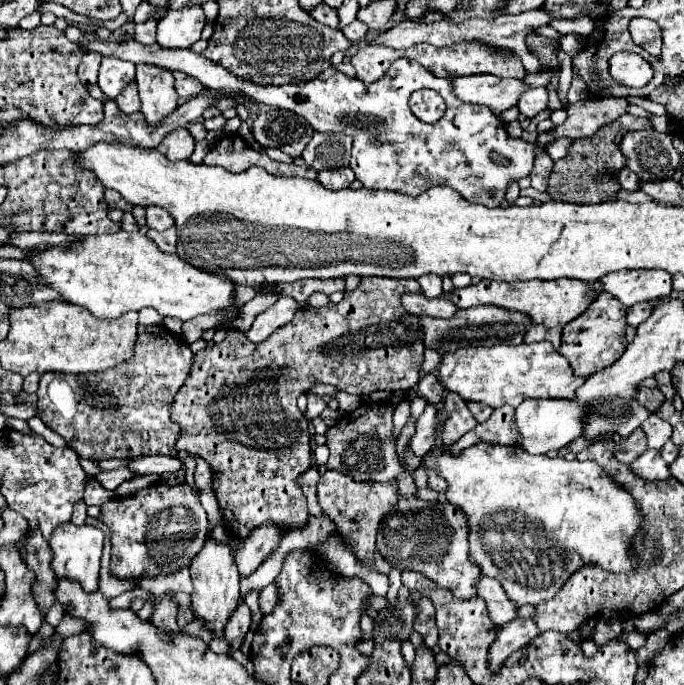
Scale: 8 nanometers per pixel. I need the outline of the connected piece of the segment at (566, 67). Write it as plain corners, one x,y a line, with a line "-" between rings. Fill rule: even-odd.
559,48
559,52
557,53
557,57
561,62
561,72
559,75
559,84
558,84
558,98
562,104
566,102
566,95
571,86
572,77
573,77
573,69
572,69
572,60
571,57
563,50

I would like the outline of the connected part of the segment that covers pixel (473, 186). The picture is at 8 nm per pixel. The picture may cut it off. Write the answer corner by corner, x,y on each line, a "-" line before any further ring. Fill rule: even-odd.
87,40
81,44
81,48
85,52
99,52
103,56
117,56
121,60
129,60
133,64
145,62
145,64
155,64
167,70
181,70
193,78
197,78
199,82
203,82
203,86
207,90
215,90
215,92
237,92
257,104
265,104
265,106
273,106
273,108
281,108
281,110
289,110
299,114
301,118
305,118
311,128
315,132
341,132
353,138
353,148
351,148
351,168
357,176
357,180
365,186
365,188
373,188
373,190
393,190
393,192
401,192
407,196
419,196
423,194
423,190
429,190
431,186
449,186
453,190
457,190
463,198
467,198
469,202
475,204
483,204
483,206
501,206
501,202
505,200
505,192
507,186
523,176
531,174
533,162
535,162
535,150
537,150
537,142
525,142
521,138
513,138
507,134
507,130
503,128
503,122
491,114
491,110
487,110
487,106
479,106
479,104
465,104
459,102
459,98
455,98
455,92
451,90
451,80
447,78
437,78
431,72
427,72
423,66
419,66
417,62
411,60
397,60
391,64
391,68
387,70
387,74
371,84
365,86
363,82
359,82
357,78
351,78
343,72
339,72
337,68
329,66
325,72
321,72
315,80
305,82
305,84
283,84
283,86
259,86
251,80
243,80
235,74
231,74
227,68
219,66
217,62
209,62
207,58
201,58
201,54
193,52
191,48
187,50
163,50
157,44
153,46
143,46
135,40
129,42
107,42
107,40
-
419,88
431,88
437,90
445,104
447,104
447,112
445,116
435,122
435,124
425,124
419,118
413,116
411,108
409,108
409,96
413,90
-
491,152
499,152
503,154
509,164
507,166
497,166
493,164
493,160
489,158
-
495,188
495,196
487,196
487,190

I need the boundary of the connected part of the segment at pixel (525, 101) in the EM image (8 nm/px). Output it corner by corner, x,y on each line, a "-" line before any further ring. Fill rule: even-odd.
529,88
527,92
523,92
523,96
519,98
517,104
519,112
523,116
527,116
529,120
535,118
537,114
541,114
543,110
547,110
547,90
545,88

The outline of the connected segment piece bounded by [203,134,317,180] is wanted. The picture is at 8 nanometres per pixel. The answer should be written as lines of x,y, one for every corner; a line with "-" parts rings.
225,134
223,138
219,138
211,146
211,150
203,158
203,162
211,164
211,166
221,166
229,172
243,172
249,166
261,166
269,174
277,174
277,176
307,176
311,180
315,180
315,176
317,176
315,170
307,168
301,162
281,164
281,162
271,160
265,152
253,150
251,146
247,146
243,142
241,136
235,136
235,134

